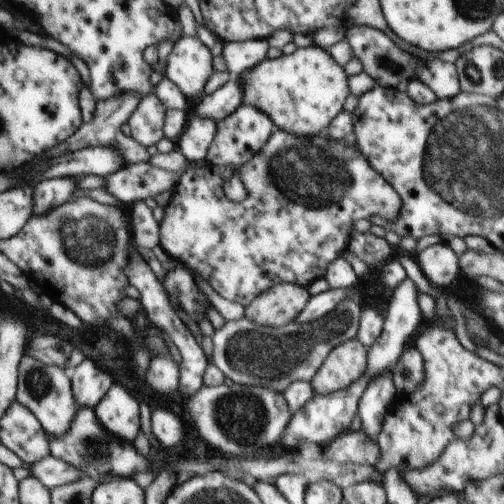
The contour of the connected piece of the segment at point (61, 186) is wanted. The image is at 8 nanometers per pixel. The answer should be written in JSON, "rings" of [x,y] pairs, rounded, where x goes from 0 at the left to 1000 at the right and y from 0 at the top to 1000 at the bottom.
{"rings":[[[143,351],[91,355],[67,365],[67,429],[83,431],[141,397],[143,383],[155,375]]]}

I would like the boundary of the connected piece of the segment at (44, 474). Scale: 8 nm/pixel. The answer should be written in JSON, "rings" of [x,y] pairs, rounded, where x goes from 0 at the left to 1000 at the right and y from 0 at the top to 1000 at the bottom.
{"rings":[[[103,905],[67,919],[60,940],[85,954],[97,970],[143,960],[169,944],[157,929]]]}

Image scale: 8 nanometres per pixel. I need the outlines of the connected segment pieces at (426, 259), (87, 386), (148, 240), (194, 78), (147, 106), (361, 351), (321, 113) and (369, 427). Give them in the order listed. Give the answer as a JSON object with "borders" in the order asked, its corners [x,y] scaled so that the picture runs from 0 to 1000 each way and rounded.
{"borders":[[[[883,480],[859,484],[837,500],[821,502],[821,510],[861,569],[893,567],[915,540],[911,510]]],[[[171,710],[137,744],[157,808],[187,812],[224,764],[224,750]]],[[[270,399],[256,413],[272,488],[302,496],[313,484],[313,440],[306,437],[302,417],[286,399]]],[[[365,71],[343,87],[341,103],[331,119],[329,155],[345,161],[359,175],[369,194],[385,194],[385,187],[401,187],[405,167],[427,147],[421,135],[421,107],[397,83],[391,71]]],[[[308,185],[284,190],[252,238],[260,272],[290,294],[308,288],[327,270],[327,210]]],[[[708,673],[663,688],[617,754],[623,782],[653,784],[696,768],[728,730],[728,690]]],[[[591,93],[575,109],[552,111],[536,117],[528,113],[506,133],[472,151],[482,179],[480,202],[484,208],[500,208],[528,224],[546,246],[548,256],[573,262],[595,274],[639,268],[649,250],[681,220],[683,200],[690,194],[692,151],[683,133],[663,121],[639,93]]],[[[762,736],[738,748],[712,794],[708,821],[718,833],[718,853],[744,873],[750,865],[762,825],[786,794],[790,778],[774,738]]]]}

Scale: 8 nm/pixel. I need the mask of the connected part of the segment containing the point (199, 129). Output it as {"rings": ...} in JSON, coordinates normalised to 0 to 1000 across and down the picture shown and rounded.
{"rings":[[[375,232],[349,294],[381,323],[405,317],[429,266],[431,246],[407,234]]]}

